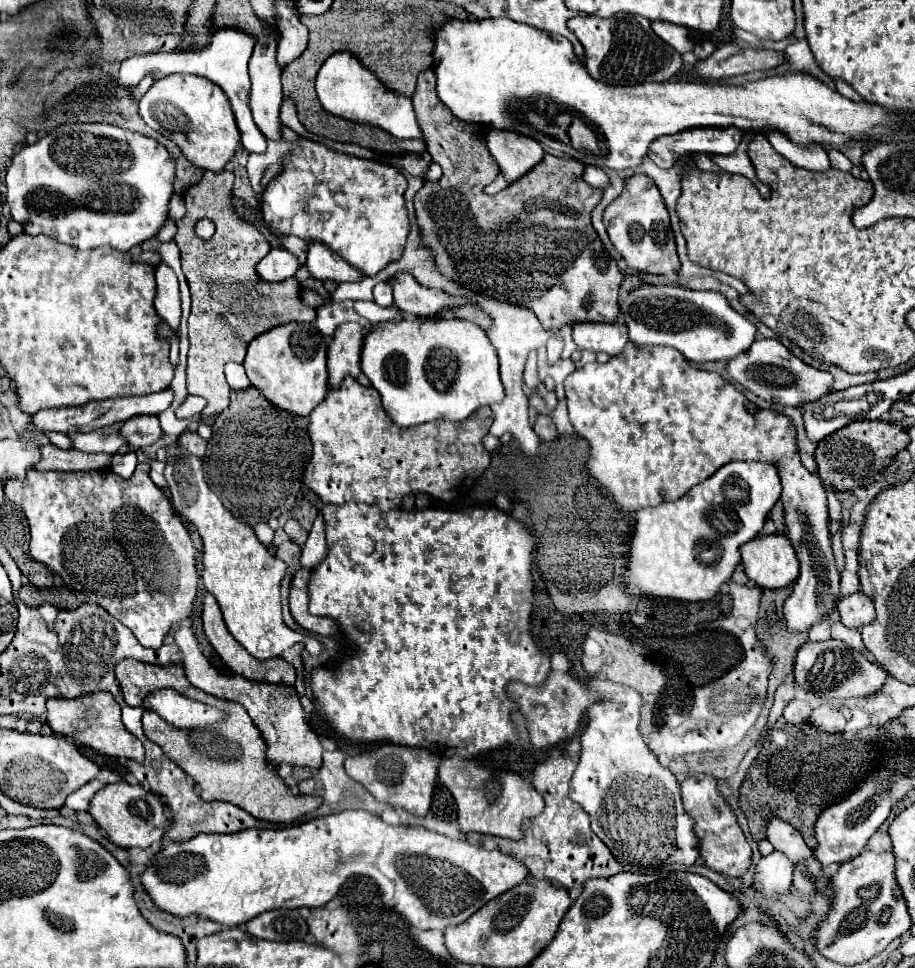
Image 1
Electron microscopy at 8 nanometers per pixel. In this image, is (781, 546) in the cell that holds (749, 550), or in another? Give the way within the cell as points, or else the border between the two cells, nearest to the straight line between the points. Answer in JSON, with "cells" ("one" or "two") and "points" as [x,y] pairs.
{"cells":"one","points":[[764,543]]}

